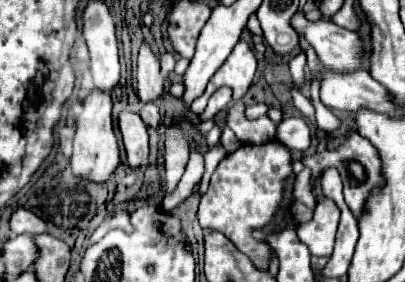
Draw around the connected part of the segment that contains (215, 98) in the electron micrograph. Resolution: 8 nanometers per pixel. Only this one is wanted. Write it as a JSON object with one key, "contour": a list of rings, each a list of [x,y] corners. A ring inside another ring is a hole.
{"contour":[[[219,87],[219,89],[211,95],[207,109],[198,116],[199,121],[204,122],[209,119],[213,119],[221,109],[225,109],[225,107],[227,107],[227,103],[231,101],[231,95],[233,95],[233,91],[231,91],[229,87]]]}

